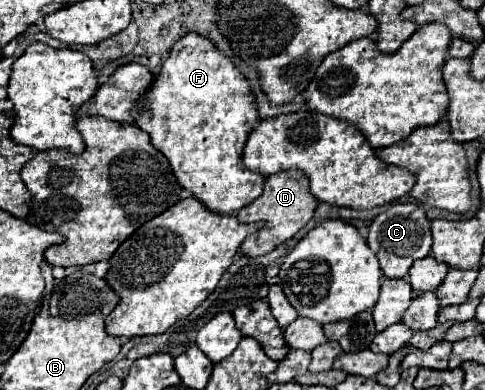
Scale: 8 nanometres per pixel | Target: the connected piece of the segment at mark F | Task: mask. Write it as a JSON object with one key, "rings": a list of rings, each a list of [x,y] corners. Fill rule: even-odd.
{"rings":[[[192,32],[182,36],[172,46],[168,58],[162,62],[162,70],[154,76],[146,94],[142,94],[142,106],[142,110],[132,110],[134,124],[148,132],[152,146],[166,156],[176,182],[194,198],[198,198],[210,212],[236,214],[242,206],[262,194],[260,190],[264,176],[242,168],[240,164],[246,138],[260,122],[254,96],[250,94],[250,86],[244,76],[232,66],[230,58],[222,56],[208,38]]]}

